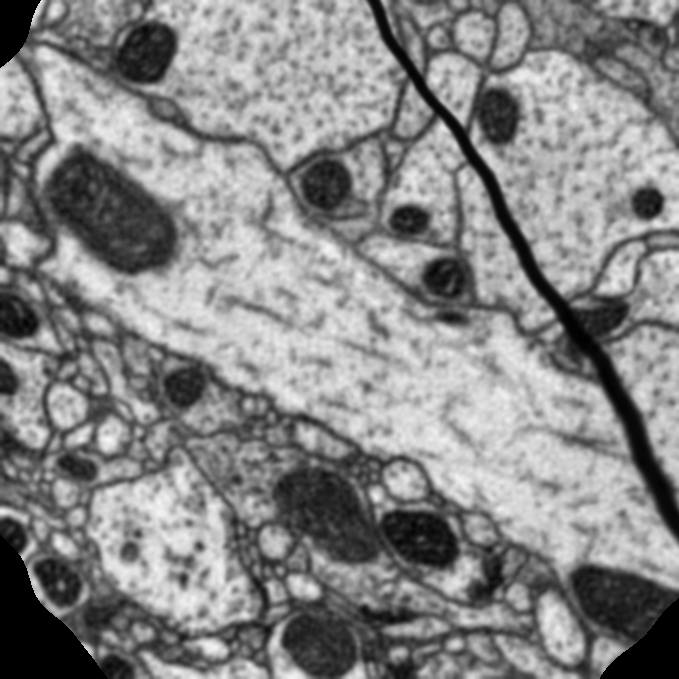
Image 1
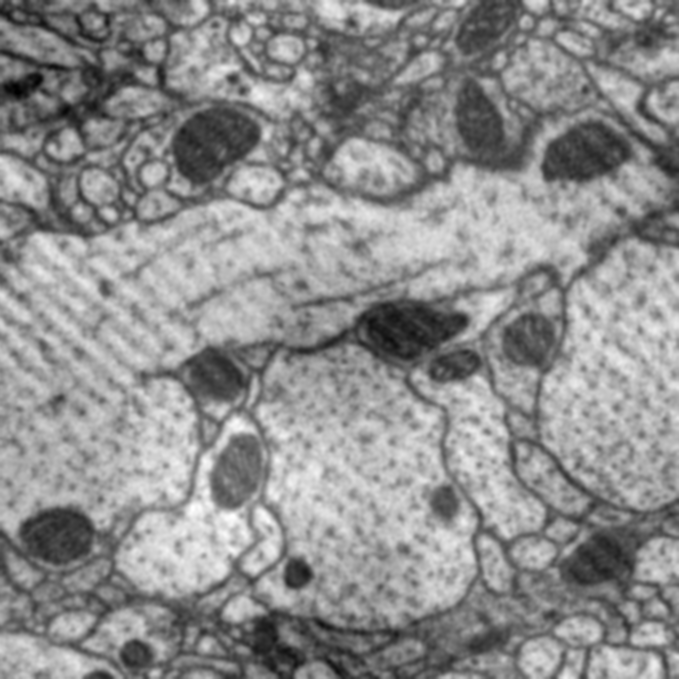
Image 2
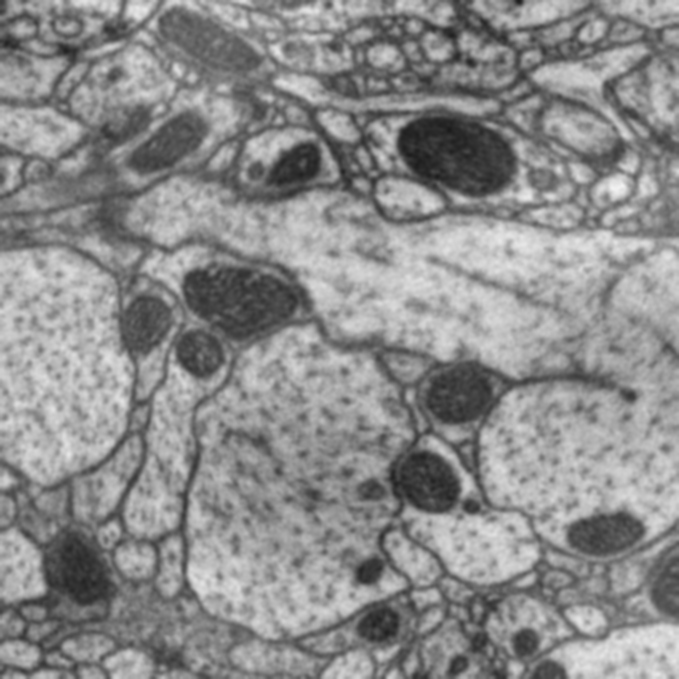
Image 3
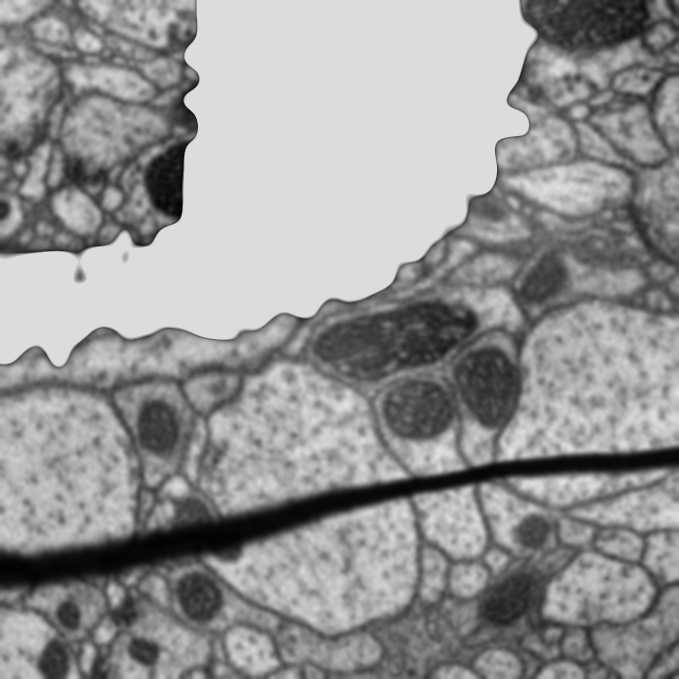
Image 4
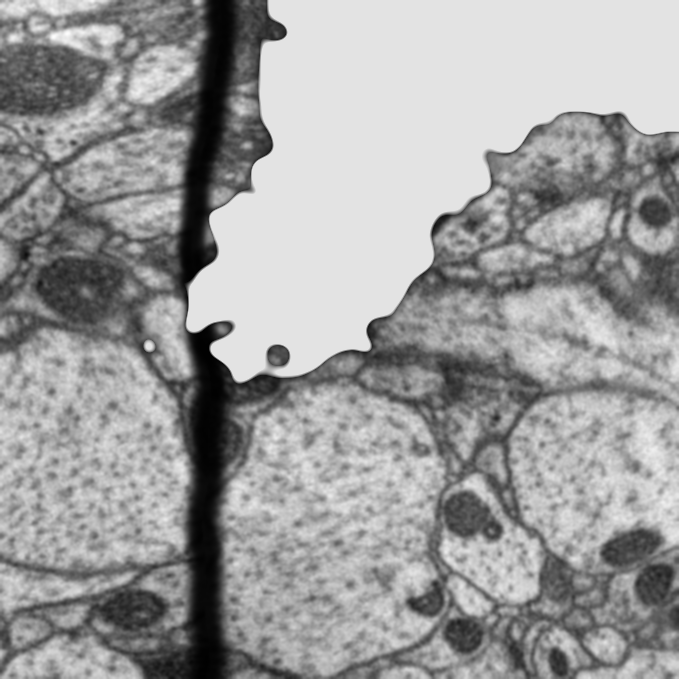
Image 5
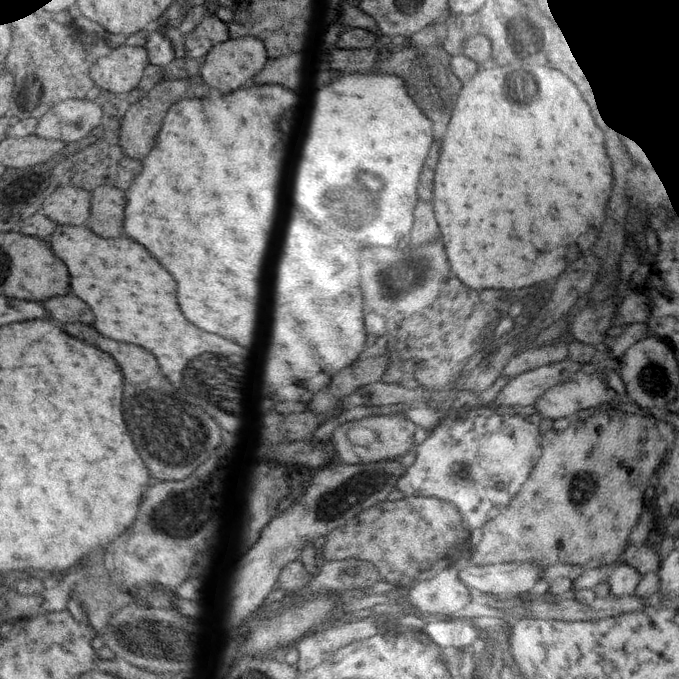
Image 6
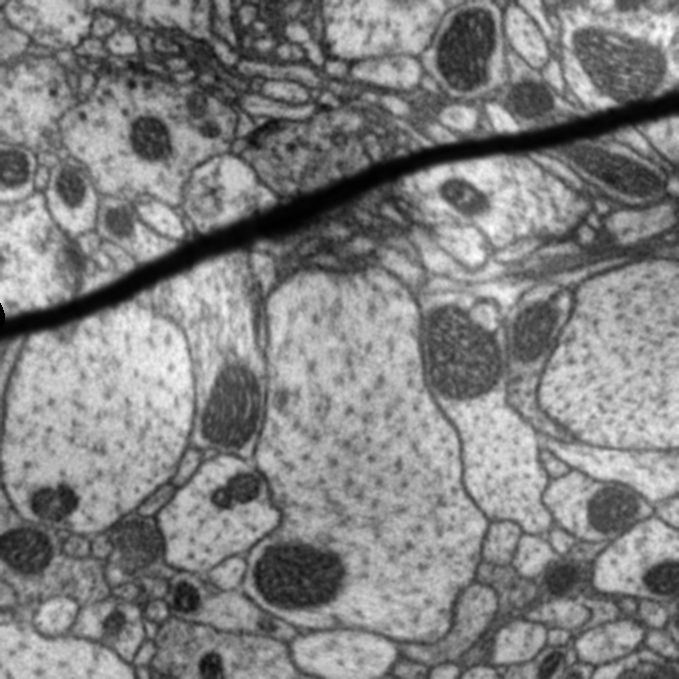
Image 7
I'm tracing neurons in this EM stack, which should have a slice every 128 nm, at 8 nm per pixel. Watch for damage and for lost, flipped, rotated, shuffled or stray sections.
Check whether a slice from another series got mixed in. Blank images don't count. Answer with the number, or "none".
none

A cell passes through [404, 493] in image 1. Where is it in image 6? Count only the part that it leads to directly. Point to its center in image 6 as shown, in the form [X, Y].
[379, 438]

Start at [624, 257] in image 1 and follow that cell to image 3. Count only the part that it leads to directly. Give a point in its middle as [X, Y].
[409, 559]

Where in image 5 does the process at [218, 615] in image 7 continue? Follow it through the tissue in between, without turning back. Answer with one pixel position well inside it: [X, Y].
[458, 638]

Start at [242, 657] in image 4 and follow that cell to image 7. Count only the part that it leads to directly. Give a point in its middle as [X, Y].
[348, 657]

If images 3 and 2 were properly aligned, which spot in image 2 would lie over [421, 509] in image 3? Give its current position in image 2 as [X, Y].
[253, 502]

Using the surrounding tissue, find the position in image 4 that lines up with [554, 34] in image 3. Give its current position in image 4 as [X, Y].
[114, 44]

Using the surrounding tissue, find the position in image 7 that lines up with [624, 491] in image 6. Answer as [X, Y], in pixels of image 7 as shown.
[109, 112]

